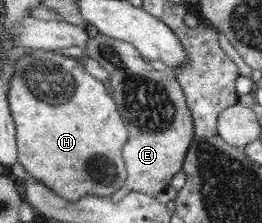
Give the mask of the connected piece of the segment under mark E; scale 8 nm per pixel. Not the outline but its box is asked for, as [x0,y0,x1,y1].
[84,32,195,197]

